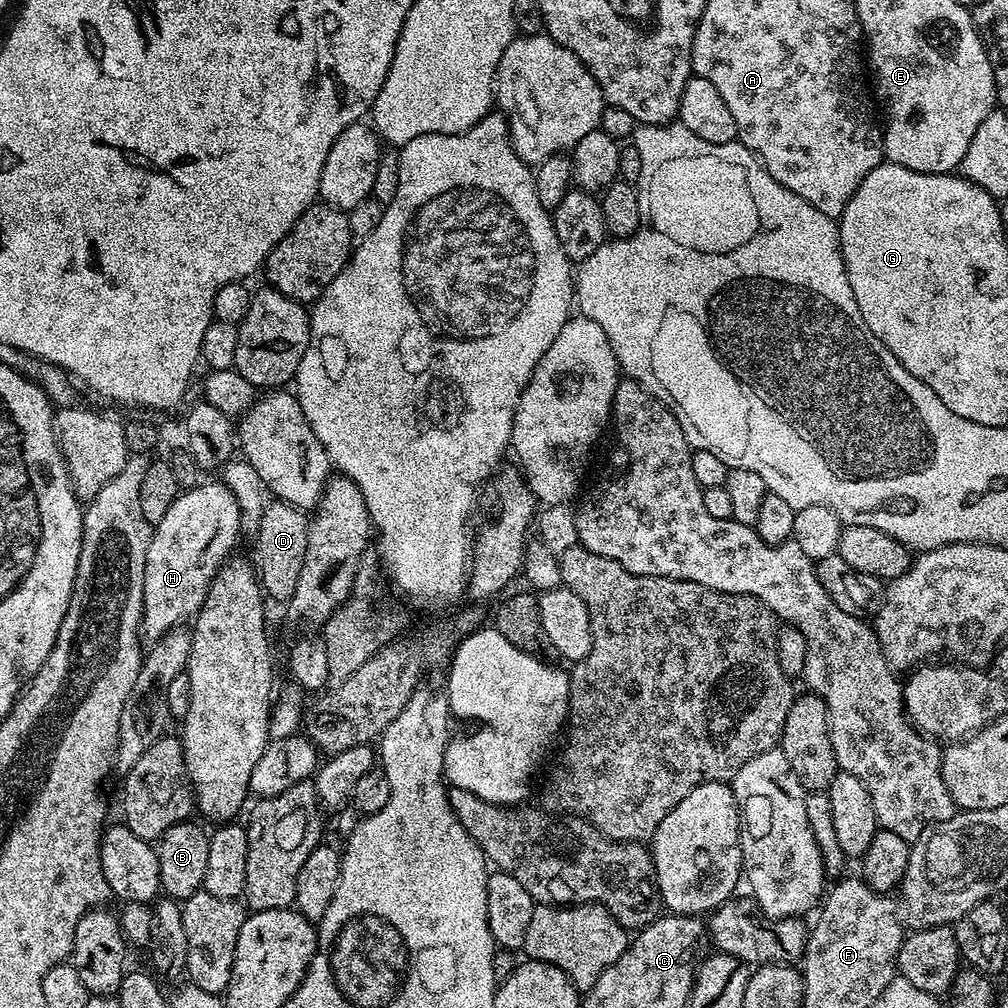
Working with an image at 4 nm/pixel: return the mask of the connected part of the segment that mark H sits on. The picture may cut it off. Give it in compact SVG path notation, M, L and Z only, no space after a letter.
M201 482L197 488L181 491L162 522L154 525L150 550L146 550L144 613L140 619L145 641L158 641L170 629L183 625L187 616L195 617L220 565L233 555L232 547L241 536L239 507L227 485Z

